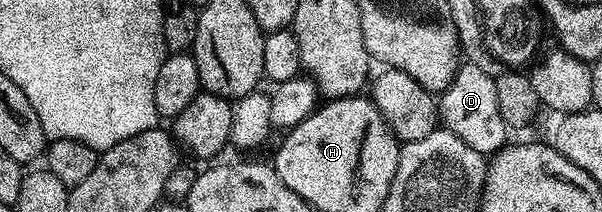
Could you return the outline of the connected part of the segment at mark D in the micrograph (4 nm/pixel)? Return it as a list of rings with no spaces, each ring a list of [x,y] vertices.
[[[474,62],[460,63],[455,81],[437,100],[437,120],[448,132],[457,134],[465,146],[473,146],[484,158],[490,157],[508,143],[509,129],[501,110],[497,107],[495,76],[487,73],[484,65]]]

